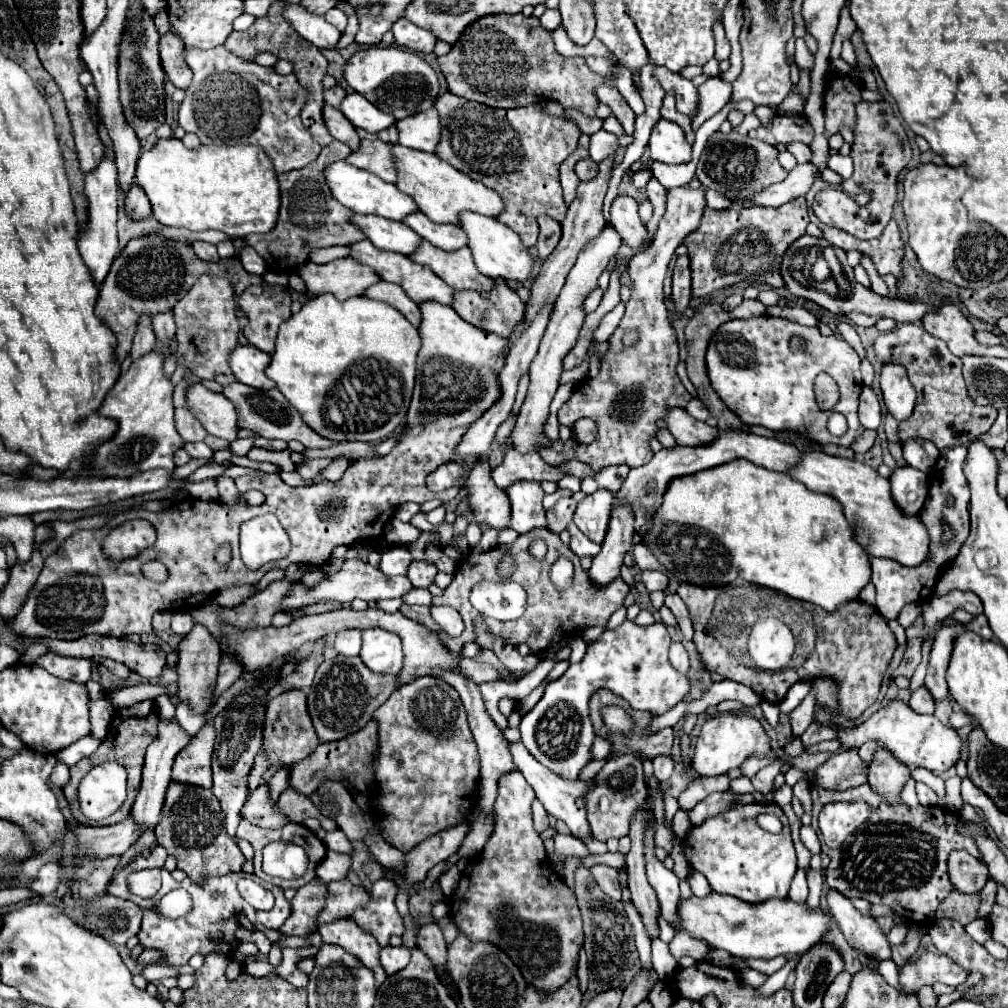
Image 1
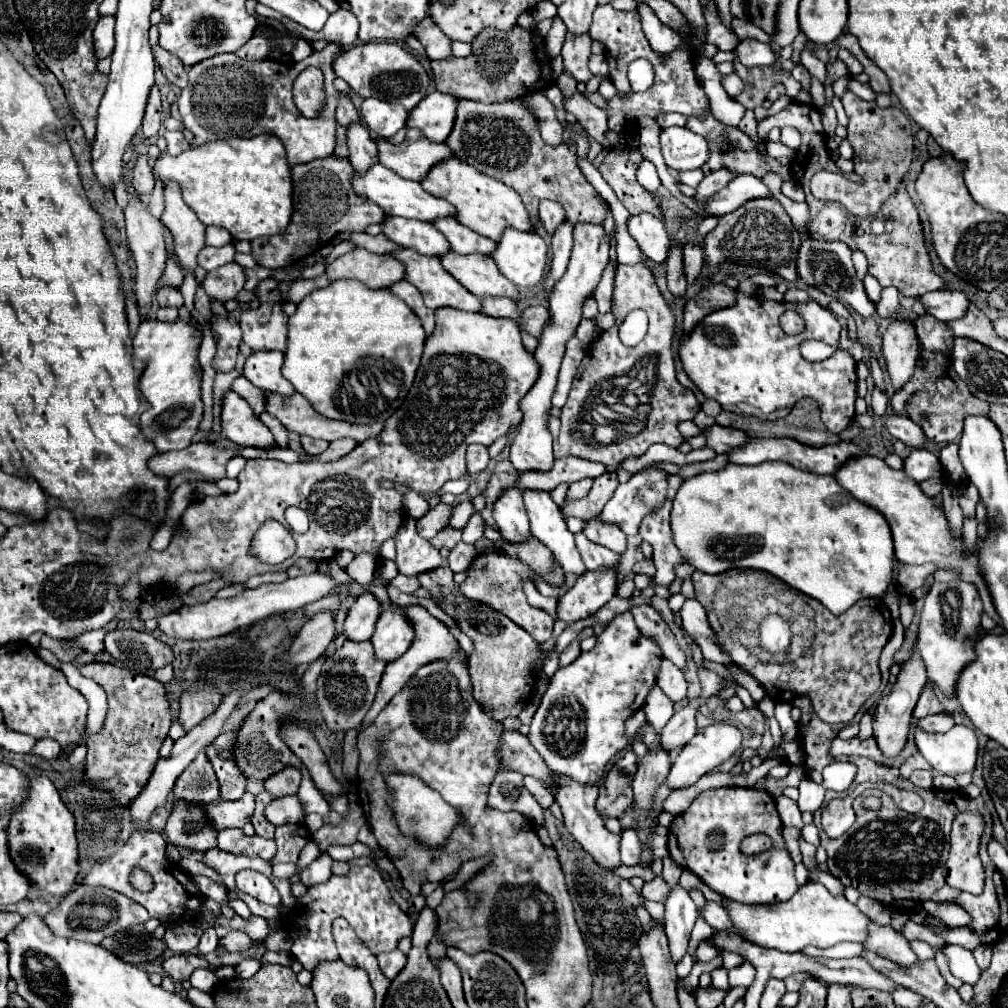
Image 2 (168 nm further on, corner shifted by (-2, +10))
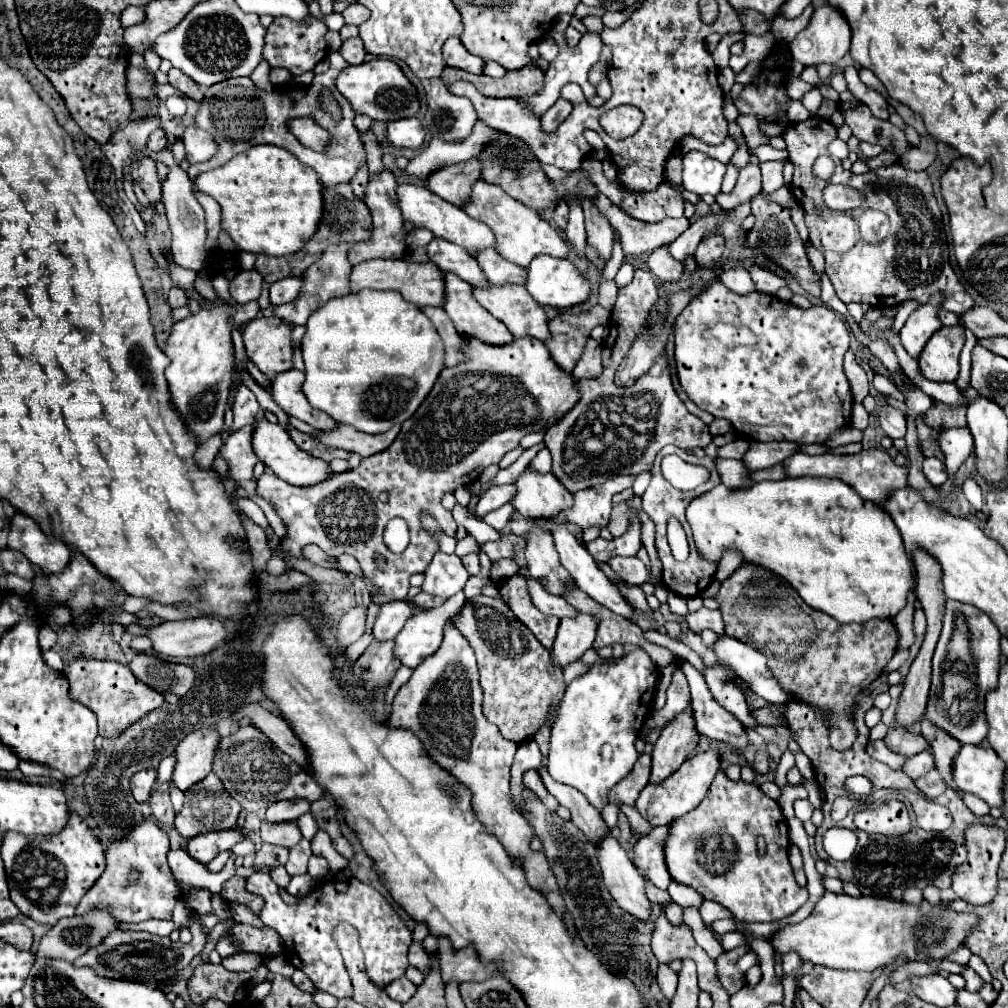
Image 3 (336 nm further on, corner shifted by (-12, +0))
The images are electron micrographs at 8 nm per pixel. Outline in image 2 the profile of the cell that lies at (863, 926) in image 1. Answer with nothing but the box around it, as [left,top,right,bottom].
[864,922,920,968]

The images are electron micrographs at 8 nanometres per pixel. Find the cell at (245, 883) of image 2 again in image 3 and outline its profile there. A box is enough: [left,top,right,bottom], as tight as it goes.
[246,872,412,998]

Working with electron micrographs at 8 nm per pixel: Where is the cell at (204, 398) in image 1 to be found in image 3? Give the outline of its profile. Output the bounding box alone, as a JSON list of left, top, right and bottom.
[252,418,330,486]

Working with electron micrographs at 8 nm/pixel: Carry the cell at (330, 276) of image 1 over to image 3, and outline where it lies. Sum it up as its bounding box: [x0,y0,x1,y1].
[350,260,444,306]

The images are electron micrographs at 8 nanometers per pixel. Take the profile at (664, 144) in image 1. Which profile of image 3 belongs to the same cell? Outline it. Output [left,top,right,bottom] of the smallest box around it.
[682,150,726,196]

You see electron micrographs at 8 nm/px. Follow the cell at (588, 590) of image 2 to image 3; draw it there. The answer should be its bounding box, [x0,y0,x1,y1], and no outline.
[552,612,598,666]

